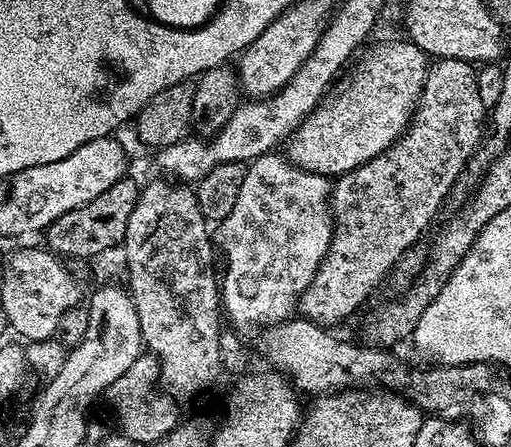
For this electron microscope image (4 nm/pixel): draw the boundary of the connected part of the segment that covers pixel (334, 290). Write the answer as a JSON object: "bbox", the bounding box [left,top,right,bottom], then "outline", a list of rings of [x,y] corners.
{"bbox":[299,57,485,327],"outline":[[[455,57],[445,58],[444,60],[436,59],[434,63],[427,69],[427,77],[425,78],[425,86],[419,95],[419,102],[415,106],[415,112],[411,116],[411,123],[407,125],[407,130],[401,134],[401,138],[397,138],[397,142],[393,142],[393,146],[389,146],[389,150],[385,150],[381,154],[377,154],[377,158],[373,158],[369,163],[362,164],[360,168],[354,168],[351,172],[345,172],[338,177],[331,186],[331,219],[333,221],[333,231],[331,234],[331,245],[325,254],[325,258],[321,262],[321,266],[317,270],[317,274],[313,278],[313,282],[309,282],[309,286],[304,292],[299,293],[299,310],[300,313],[309,320],[324,327],[332,327],[345,318],[349,317],[371,294],[371,291],[382,282],[386,276],[390,277],[394,273],[395,265],[404,256],[410,248],[416,247],[423,236],[423,231],[430,226],[435,220],[435,215],[439,212],[439,207],[443,204],[443,199],[451,192],[451,187],[459,180],[459,175],[464,175],[467,163],[471,157],[475,155],[480,147],[481,141],[484,139],[483,124],[485,128],[485,109],[482,106],[480,95],[477,90],[476,65],[469,63],[467,60],[458,60]]]}

